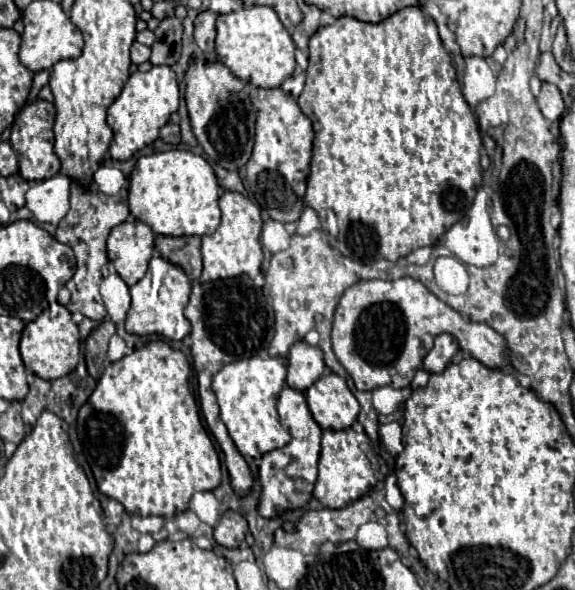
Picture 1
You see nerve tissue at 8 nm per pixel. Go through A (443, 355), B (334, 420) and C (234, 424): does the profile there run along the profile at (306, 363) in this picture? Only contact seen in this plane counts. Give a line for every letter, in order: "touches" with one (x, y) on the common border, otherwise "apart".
A: apart
B: touches (314, 383)
C: touches (286, 373)

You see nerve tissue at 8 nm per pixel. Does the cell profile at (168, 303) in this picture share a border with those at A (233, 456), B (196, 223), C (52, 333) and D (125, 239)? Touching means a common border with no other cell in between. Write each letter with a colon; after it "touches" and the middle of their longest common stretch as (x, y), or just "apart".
A: touches (185, 315)
B: apart
C: apart
D: touches (145, 272)

